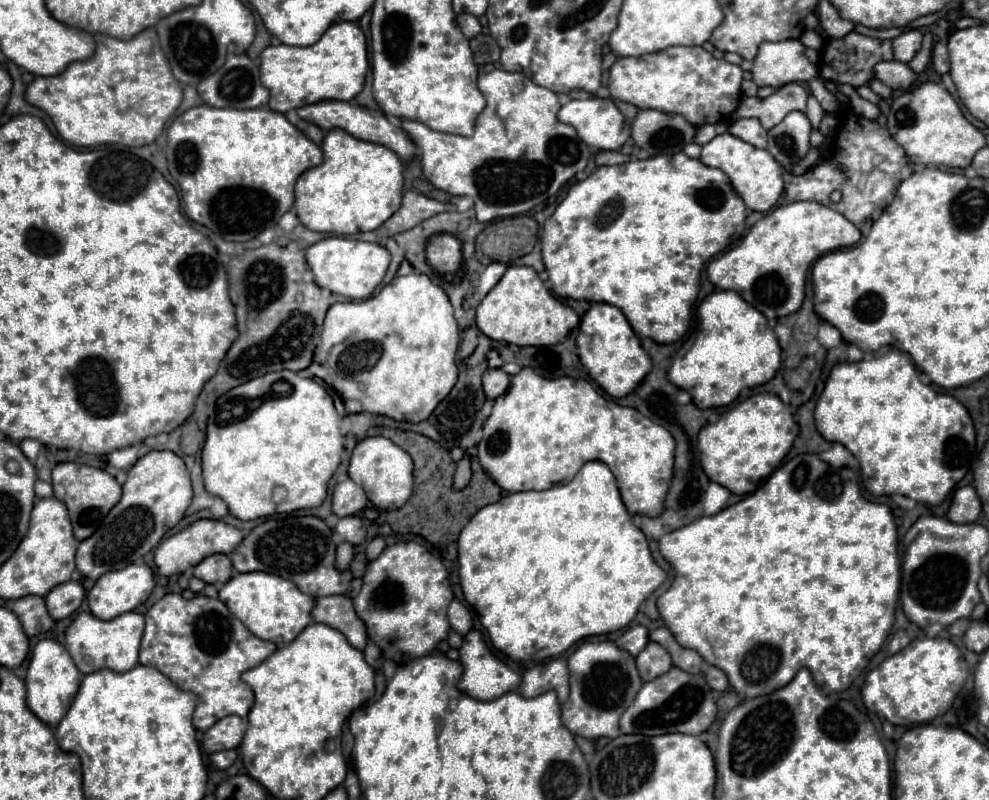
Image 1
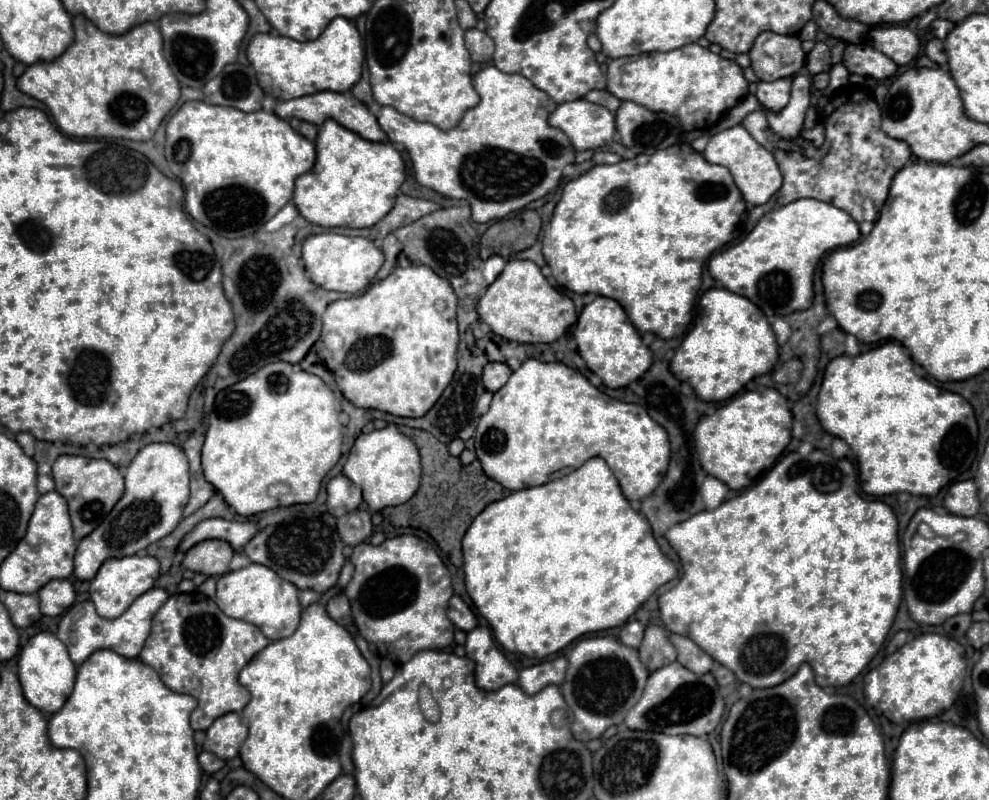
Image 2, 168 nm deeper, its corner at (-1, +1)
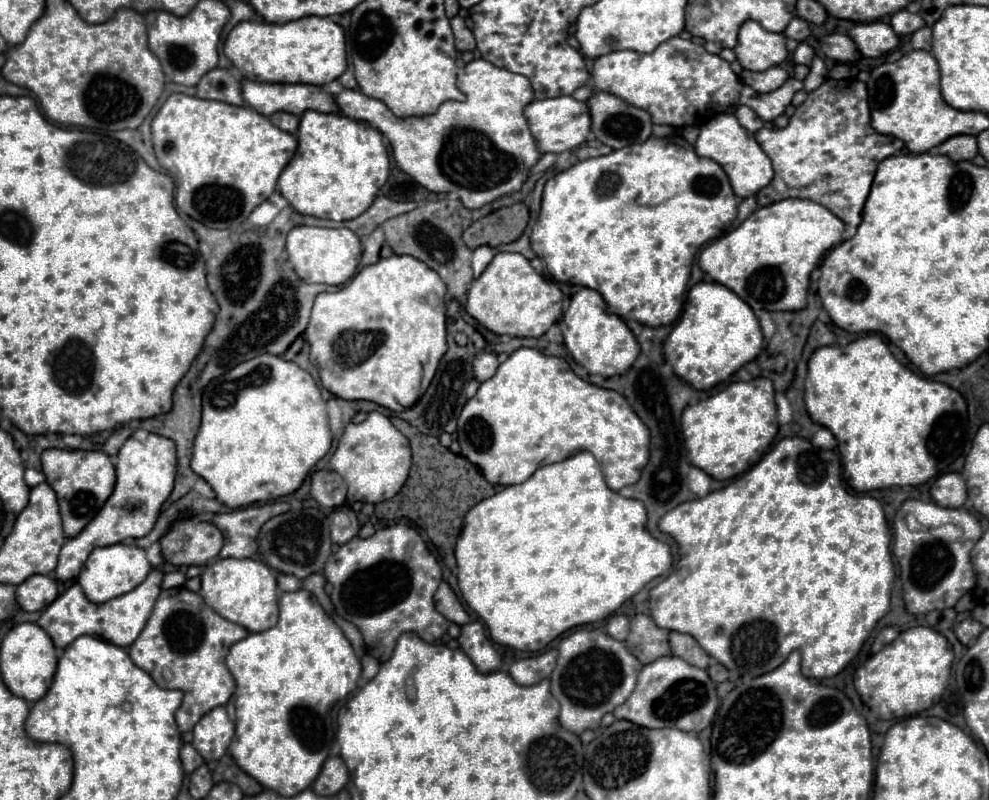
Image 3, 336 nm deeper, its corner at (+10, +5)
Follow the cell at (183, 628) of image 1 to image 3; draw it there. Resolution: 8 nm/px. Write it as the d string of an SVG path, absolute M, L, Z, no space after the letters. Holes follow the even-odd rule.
M177 587L165 589L159 595L145 629L129 647L129 655L133 663L145 669L159 687L179 689L185 693L181 707L175 711L179 731L185 733L191 731L207 711L225 705L233 695L235 681L225 665L225 649L229 649L233 641L241 641L241 637L247 637L245 627L223 619L205 605L199 593Z

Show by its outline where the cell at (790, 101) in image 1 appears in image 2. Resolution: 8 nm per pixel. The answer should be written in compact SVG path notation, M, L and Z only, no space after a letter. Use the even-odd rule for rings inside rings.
M790 79L758 83L756 99L766 111L774 111L774 113L782 111L790 101Z

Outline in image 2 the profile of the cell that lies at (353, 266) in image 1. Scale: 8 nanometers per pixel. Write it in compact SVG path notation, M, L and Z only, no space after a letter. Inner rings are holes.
M320 233L312 235L302 245L302 261L316 285L330 291L342 293L360 293L366 291L370 281L376 277L378 269L384 263L384 253L364 237L346 237L338 233Z

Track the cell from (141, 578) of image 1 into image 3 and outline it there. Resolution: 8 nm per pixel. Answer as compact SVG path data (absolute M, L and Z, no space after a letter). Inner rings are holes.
M117 543L117 545L93 549L77 577L77 583L85 589L85 595L91 601L109 601L113 597L119 597L121 593L129 593L129 589L135 589L149 575L149 571L151 565L147 561L145 549Z

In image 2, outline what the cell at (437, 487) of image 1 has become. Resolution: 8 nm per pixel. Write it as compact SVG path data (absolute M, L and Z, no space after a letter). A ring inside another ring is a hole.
M402 427L402 433L412 437L420 451L422 483L410 501L406 501L404 505L398 505L398 507L388 507L382 511L382 515L394 527L414 527L414 529L426 531L438 543L442 553L452 555L450 561L456 567L460 567L460 563L462 563L460 541L462 541L466 529L470 527L474 517L484 507L502 499L504 489L500 483L492 481L490 477L486 477L482 473L478 459L472 461L468 467L462 467L460 459L452 457L448 453L448 447L444 443L436 441L436 437L432 437L430 433L424 433L422 429L410 429L410 427ZM492 485L496 485L496 489L492 489Z

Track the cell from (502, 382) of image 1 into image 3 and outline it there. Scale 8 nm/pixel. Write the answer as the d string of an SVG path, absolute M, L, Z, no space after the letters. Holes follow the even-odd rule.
M479 353L473 361L473 373L477 377L477 381L487 381L489 377L493 377L493 373L497 371L499 367L499 361L497 361L497 355L495 353Z

